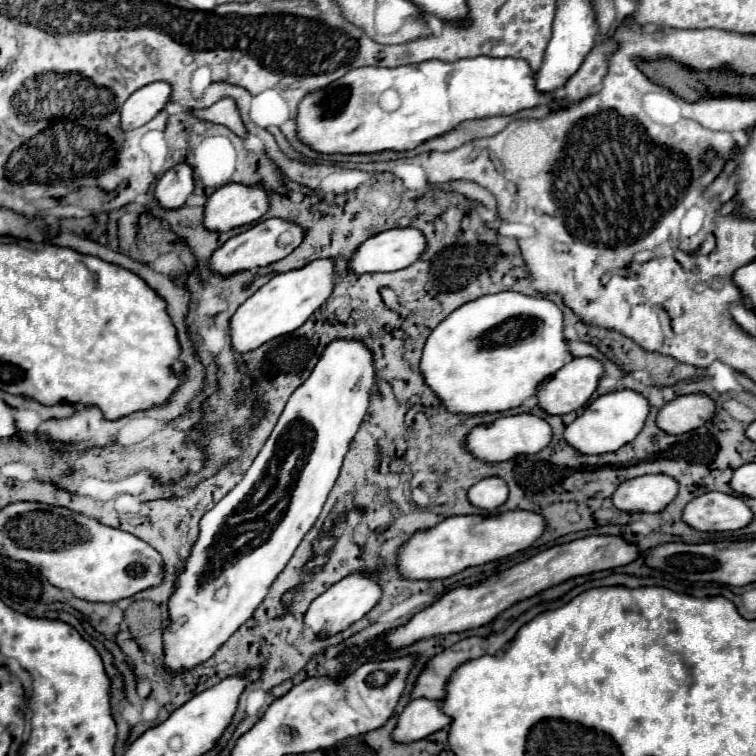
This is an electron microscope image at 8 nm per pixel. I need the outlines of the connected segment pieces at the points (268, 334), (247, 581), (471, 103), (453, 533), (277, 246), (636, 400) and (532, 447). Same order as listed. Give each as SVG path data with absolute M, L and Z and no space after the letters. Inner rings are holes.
M314 259L308 265L274 275L266 285L262 285L250 299L246 299L230 323L232 347L238 353L248 353L266 341L288 335L296 331L306 319L326 303L334 289L334 259Z
M330 341L310 377L290 395L272 435L254 459L252 467L244 473L242 481L200 519L200 535L184 563L184 569L178 573L174 591L168 599L170 623L164 629L162 643L164 669L168 669L172 675L190 671L196 665L208 661L262 603L270 585L282 573L302 537L316 523L322 505L326 503L326 497L340 473L348 445L366 415L374 381L374 359L364 341Z
M474 57L454 63L424 61L418 65L382 69L360 67L348 71L332 85L310 93L298 105L298 139L318 153L376 153L376 151L408 151L420 143L440 137L464 121L514 115L522 109L536 107L544 93L536 89L536 77L530 63L514 57ZM394 89L394 105L384 103L384 95Z
M506 511L500 515L464 515L464 517L448 517L442 523L438 523L432 529L418 531L410 537L410 541L400 549L398 567L400 575L406 579L446 579L458 571L464 571L472 565L486 565L490 561L498 561L502 557L508 557L512 553L518 553L526 547L530 547L546 529L546 521L542 515L534 515L534 511Z
M280 217L258 221L248 231L228 239L220 249L214 251L214 255L212 255L212 271L220 273L220 275L232 275L236 271L254 269L254 267L258 269L258 267L270 265L270 263L280 261L286 255L290 255L302 243L304 237L306 237L306 229L298 227L298 223L290 223L290 221L280 219Z
M632 389L606 393L606 395L600 395L596 401L592 401L578 415L578 419L566 427L564 437L568 445L572 445L580 453L586 453L586 455L612 453L612 451L618 451L622 445L630 443L642 431L648 415L650 415L650 403L642 393Z
M522 413L522 415L500 417L490 425L474 427L470 431L468 439L466 439L466 447L480 461L500 463L500 461L508 461L508 459L512 459L512 457L516 457L520 453L538 453L550 443L550 439L552 439L552 427L548 425L546 419L542 419L538 415Z

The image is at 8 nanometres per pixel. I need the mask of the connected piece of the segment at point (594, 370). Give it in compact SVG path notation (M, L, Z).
M576 357L566 367L556 371L538 389L540 407L550 415L564 415L584 409L598 381L604 373L604 365L594 357Z

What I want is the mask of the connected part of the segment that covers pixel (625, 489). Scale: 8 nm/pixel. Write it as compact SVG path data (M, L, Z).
M642 475L624 481L612 501L618 509L634 513L634 511L648 511L658 513L662 511L674 497L678 495L678 481L670 475Z

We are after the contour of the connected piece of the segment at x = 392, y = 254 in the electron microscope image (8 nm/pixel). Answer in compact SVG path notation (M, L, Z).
M414 227L390 229L366 239L348 263L348 269L362 275L374 271L398 271L416 263L426 251L426 237Z

